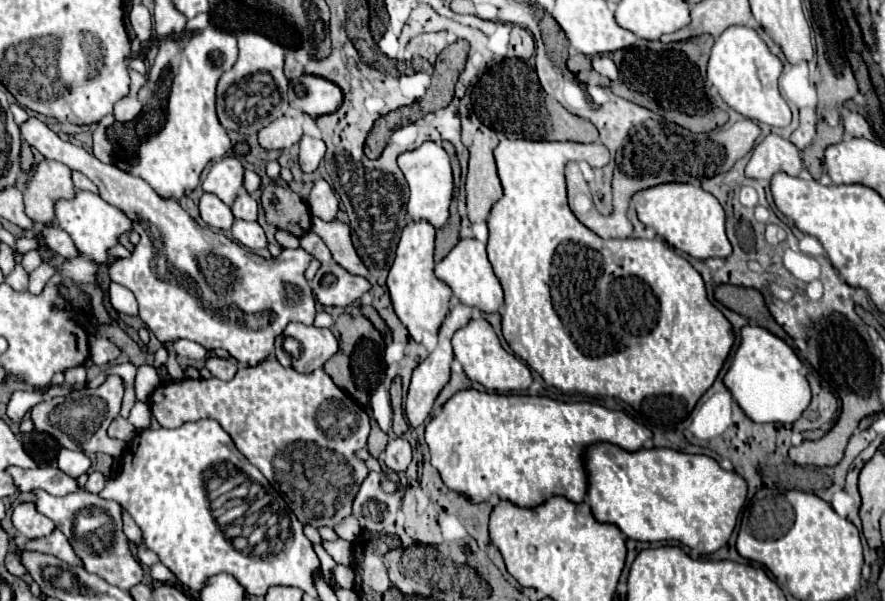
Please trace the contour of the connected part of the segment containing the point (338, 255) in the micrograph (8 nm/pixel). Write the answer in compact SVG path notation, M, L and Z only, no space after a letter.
M312 217L312 231L318 233L324 239L324 243L328 245L334 261L338 265L342 265L348 273L362 275L362 277L368 275L364 263L360 261L352 241L350 241L350 227L346 223L340 223L340 221L326 223L318 217Z

